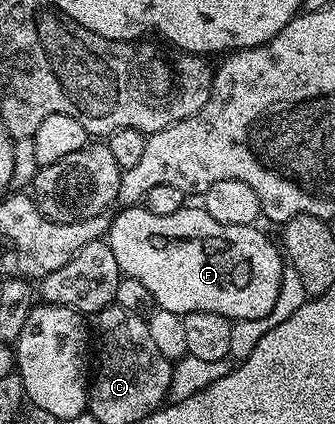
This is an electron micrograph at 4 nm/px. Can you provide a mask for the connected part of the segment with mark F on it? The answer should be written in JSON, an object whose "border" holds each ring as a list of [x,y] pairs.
{"border":[[[123,207],[118,210],[119,214],[114,214],[113,220],[111,222],[111,227],[109,230],[109,244],[111,246],[111,250],[113,251],[113,255],[117,258],[117,263],[119,264],[119,271],[120,274],[124,277],[132,277],[133,279],[138,279],[140,283],[143,284],[145,288],[148,289],[153,294],[153,299],[155,300],[156,306],[160,309],[164,309],[165,311],[173,311],[174,313],[178,313],[180,315],[184,313],[196,313],[197,311],[213,311],[217,315],[221,315],[222,317],[229,317],[231,318],[232,322],[237,321],[257,321],[262,322],[264,320],[263,317],[267,317],[270,315],[271,312],[275,309],[275,304],[279,301],[279,292],[283,289],[283,265],[285,269],[285,261],[284,258],[281,256],[280,248],[275,245],[273,242],[270,241],[269,238],[266,237],[265,234],[259,230],[259,227],[255,225],[230,225],[229,223],[217,223],[217,219],[213,219],[213,215],[209,215],[205,212],[205,210],[201,207],[195,207],[195,209],[190,209],[190,207],[184,207],[178,209],[177,211],[173,211],[173,215],[153,215],[150,213],[147,208],[145,207]]]}

